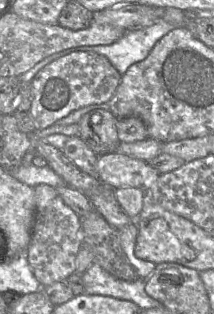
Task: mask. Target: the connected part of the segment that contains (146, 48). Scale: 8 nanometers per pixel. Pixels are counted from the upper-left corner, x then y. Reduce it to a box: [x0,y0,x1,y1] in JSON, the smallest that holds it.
[18,20,186,88]

